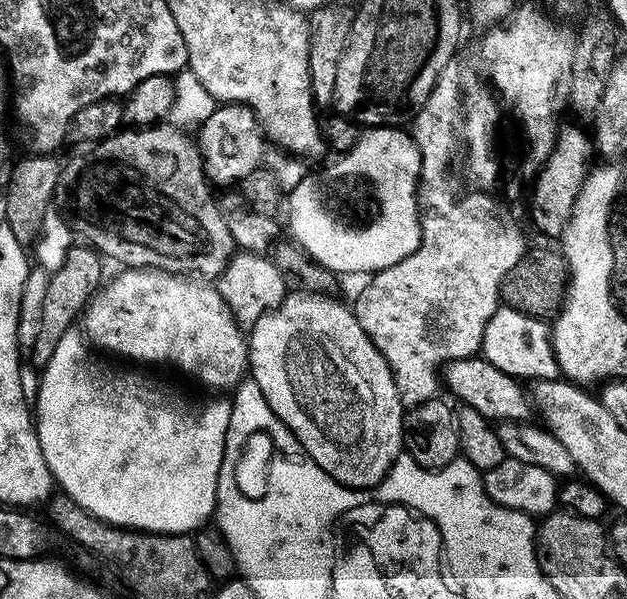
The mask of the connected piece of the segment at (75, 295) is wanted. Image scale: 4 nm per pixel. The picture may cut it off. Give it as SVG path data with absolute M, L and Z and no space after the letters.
M74 243L69 246L63 262L50 273L48 291L44 291L44 311L40 315L40 327L36 331L32 346L34 361L38 367L44 367L50 362L52 351L56 351L56 343L60 343L60 339L64 339L64 335L71 332L73 325L70 324L79 320L90 298L103 284L102 262L104 257L98 249Z

